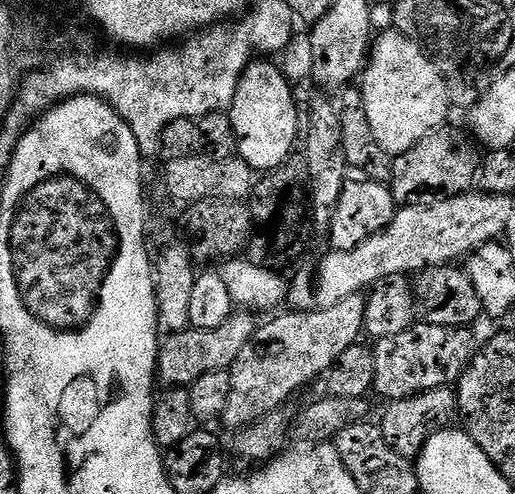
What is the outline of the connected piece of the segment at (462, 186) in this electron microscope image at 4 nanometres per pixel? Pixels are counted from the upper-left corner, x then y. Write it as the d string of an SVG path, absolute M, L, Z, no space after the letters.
M454 130L433 131L408 152L393 158L390 186L400 207L429 207L473 190L481 156L476 155L477 144L467 134Z

